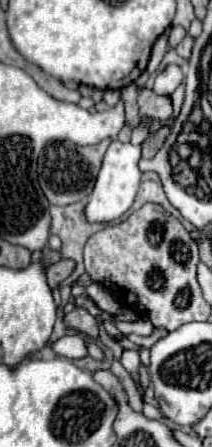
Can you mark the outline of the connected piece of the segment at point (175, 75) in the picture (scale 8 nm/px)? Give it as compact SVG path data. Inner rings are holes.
M169 64L163 72L157 74L155 84L153 84L153 92L159 96L171 96L175 92L175 88L181 84L181 80L183 80L183 74L181 74L179 66Z

